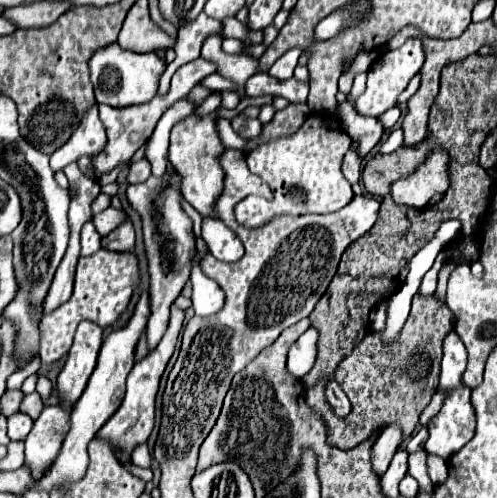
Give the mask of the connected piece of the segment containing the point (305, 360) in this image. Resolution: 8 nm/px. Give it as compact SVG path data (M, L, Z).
M309 328L288 352L287 370L295 376L301 378L303 374L309 372L309 368L313 366L313 362L317 356L317 330Z

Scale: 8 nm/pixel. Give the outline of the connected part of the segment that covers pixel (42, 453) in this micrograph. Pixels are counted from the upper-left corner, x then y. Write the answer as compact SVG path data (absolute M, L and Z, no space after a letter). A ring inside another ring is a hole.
M43 408L25 442L25 464L33 470L33 474L43 474L49 468L67 428L69 412L61 408Z

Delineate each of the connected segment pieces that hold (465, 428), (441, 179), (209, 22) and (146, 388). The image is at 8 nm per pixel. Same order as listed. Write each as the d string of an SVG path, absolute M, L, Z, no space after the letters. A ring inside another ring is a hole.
M449 332L443 342L443 362L441 362L441 380L439 380L439 390L445 394L445 400L443 400L441 412L428 425L429 436L424 446L429 454L427 456L429 478L447 478L449 468L445 459L457 453L475 434L477 420L475 420L475 408L471 404L471 388L467 388L461 382L465 364L467 364L467 350L461 338L457 338L455 332Z
M433 150L433 154L421 164L421 168L417 168L415 174L391 184L393 200L397 204L411 204L417 208L439 202L443 198L443 192L449 188L447 160L449 158L443 150Z
M203 12L193 22L189 22L189 26L185 26L185 28L179 30L179 36L177 36L177 42L175 42L175 48L173 48L175 54L177 54L177 58L171 64L167 64L167 70L161 76L159 92L157 92L159 96L165 96L165 92L169 92L171 76L175 74L175 70L181 64L199 58L203 42L209 36L213 36L213 34L219 36L219 38L223 38L223 24L219 20L215 20L215 18L209 18Z
M171 308L171 322L169 322L169 328L167 328L163 340L159 342L159 346L157 346L153 352L149 352L143 360L139 360L139 362L133 366L133 370L131 370L129 376L127 376L127 392L125 392L125 398L123 398L121 406L119 406L117 412L105 422L105 426L97 432L97 438L99 438L99 440L105 440L105 442L111 446L111 450L129 456L129 460L123 462L125 470L131 472L133 476L145 480L145 482L149 482L149 480L153 478L153 472L151 472L149 468L139 468L139 466L135 466L133 460L131 460L131 454L133 454L135 446L147 442L147 438L149 438L149 434L151 434L151 430L153 430L155 396L157 396L159 380L161 380L161 374L163 374L163 370L165 370L165 366L167 366L167 362L169 362L173 350L175 350L175 342L177 342L177 336L179 336L181 326L183 326L183 312L179 312L177 308Z

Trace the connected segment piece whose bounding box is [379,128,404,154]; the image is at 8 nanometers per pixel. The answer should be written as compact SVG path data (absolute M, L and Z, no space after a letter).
M401 128L394 130L391 132L387 141L381 146L379 153L381 154L390 154L394 152L398 148L400 148L403 144L403 131Z

